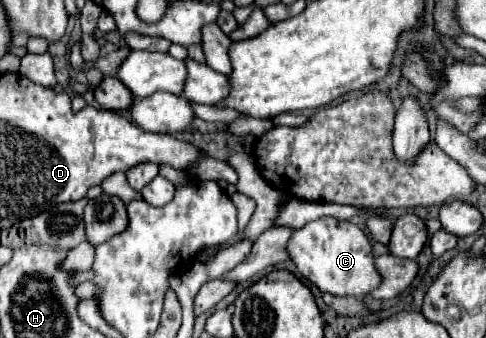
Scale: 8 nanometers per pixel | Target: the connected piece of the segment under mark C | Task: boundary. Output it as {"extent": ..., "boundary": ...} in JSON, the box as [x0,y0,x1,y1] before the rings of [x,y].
{"extent":[287,218,383,298],"boundary":[[[335,218],[313,220],[293,232],[287,250],[301,276],[315,284],[321,292],[329,292],[333,296],[365,298],[379,286],[379,282],[383,282],[375,268],[371,240],[353,222]]]}

